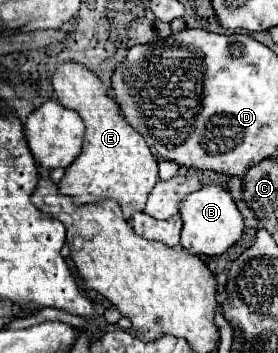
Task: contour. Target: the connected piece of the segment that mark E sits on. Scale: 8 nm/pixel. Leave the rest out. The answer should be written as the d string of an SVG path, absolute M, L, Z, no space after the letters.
M75 63L59 65L53 75L53 89L59 103L77 111L85 123L83 151L65 169L65 175L59 183L59 193L75 197L77 205L113 199L121 205L123 217L129 221L137 211L145 209L147 195L159 179L157 161L151 155L145 139L131 125L127 125L119 113L115 99L107 95L103 83L95 79L95 75L91 75L87 69Z

